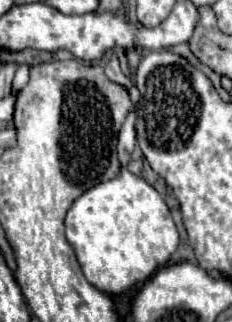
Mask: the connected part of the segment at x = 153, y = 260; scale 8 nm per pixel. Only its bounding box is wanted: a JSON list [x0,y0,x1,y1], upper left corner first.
[66,168,180,296]

